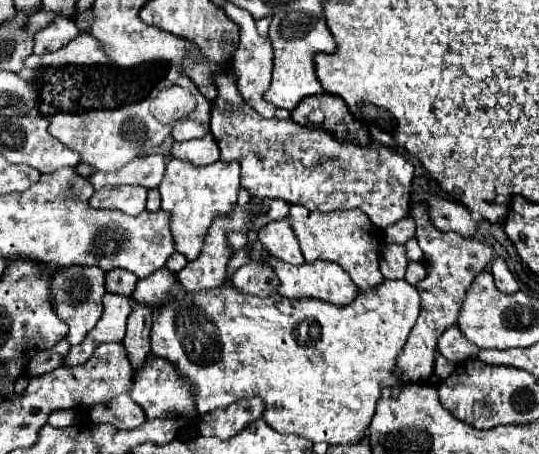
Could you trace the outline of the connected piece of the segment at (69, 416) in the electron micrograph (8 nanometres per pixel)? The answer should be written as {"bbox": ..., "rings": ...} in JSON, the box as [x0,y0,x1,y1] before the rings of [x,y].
{"bbox":[49,409,75,429],"rings":[[[63,409],[63,411],[55,411],[51,417],[49,417],[49,425],[51,427],[57,427],[57,429],[63,429],[63,427],[69,427],[75,423],[75,411],[73,409]]]}

